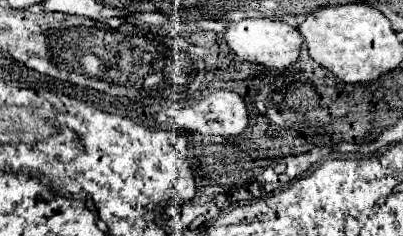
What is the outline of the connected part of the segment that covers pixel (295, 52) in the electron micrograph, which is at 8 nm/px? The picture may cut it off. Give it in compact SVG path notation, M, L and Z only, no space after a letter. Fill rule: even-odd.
M249 18L241 22L229 24L225 32L229 48L245 62L263 64L267 68L287 68L299 58L301 48L301 34L285 22L267 20L267 18Z

